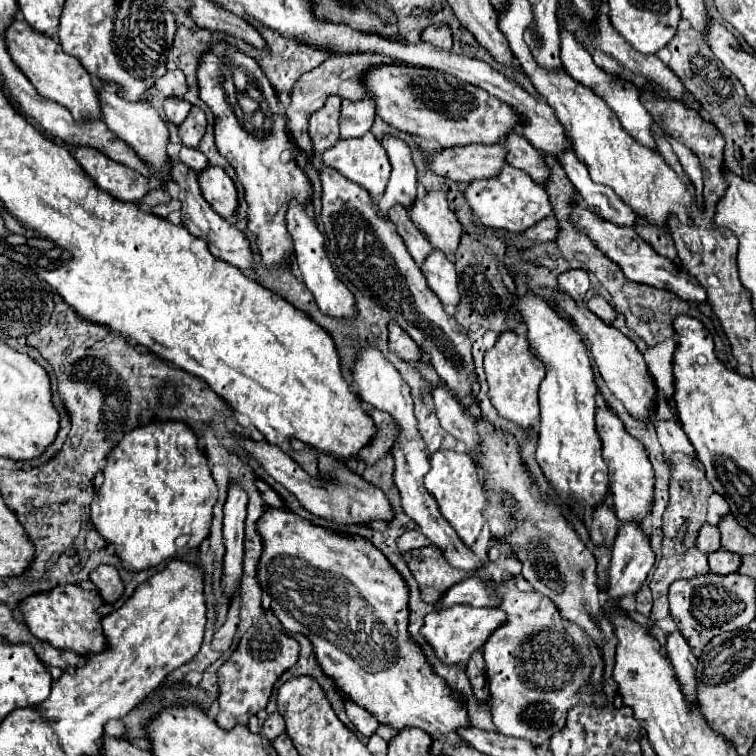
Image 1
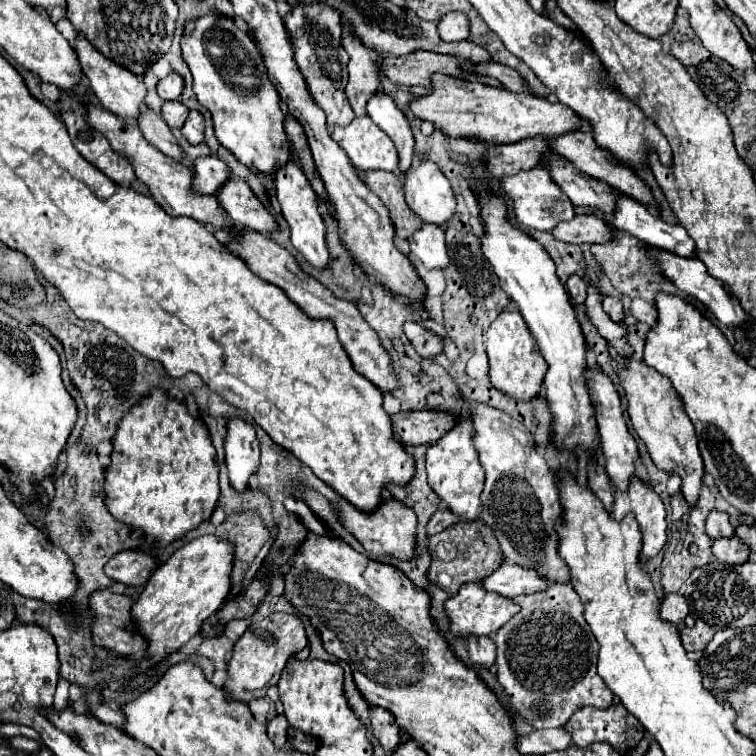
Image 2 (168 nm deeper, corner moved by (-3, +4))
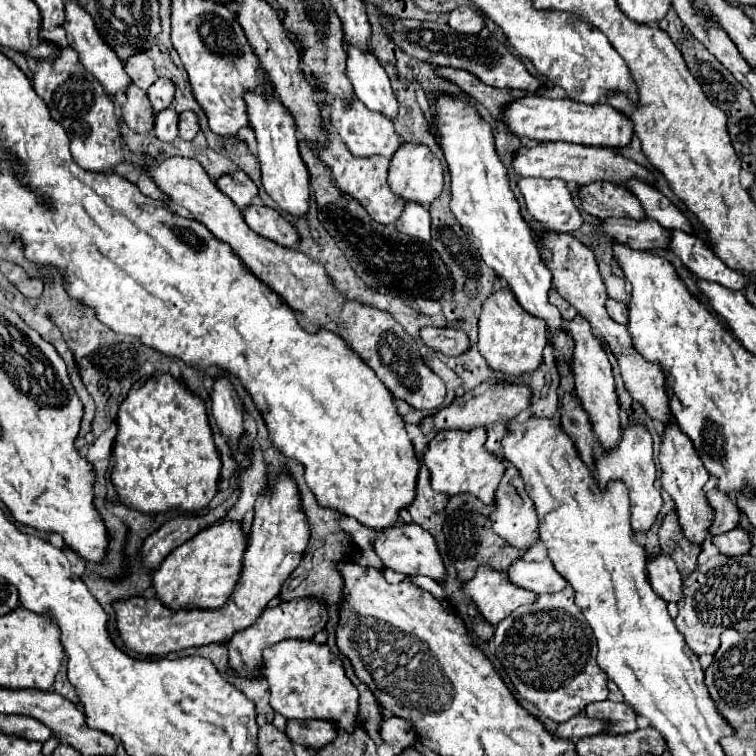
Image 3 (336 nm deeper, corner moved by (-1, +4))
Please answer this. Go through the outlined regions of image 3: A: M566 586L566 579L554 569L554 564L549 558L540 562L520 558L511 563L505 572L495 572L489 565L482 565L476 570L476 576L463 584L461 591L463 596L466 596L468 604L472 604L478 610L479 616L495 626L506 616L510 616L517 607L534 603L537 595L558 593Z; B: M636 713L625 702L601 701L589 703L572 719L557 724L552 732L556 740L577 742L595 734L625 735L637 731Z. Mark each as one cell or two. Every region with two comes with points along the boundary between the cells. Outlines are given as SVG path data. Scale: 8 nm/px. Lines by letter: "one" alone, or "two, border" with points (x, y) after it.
A: two, border (505, 571), (506, 578), (511, 583), (537, 594)
B: two, border (581, 714), (600, 720), (602, 722), (601, 733)

